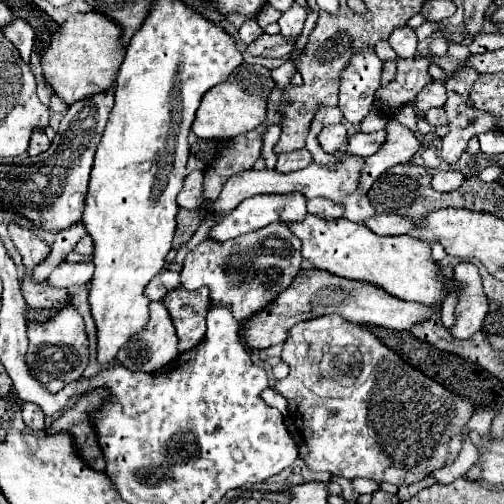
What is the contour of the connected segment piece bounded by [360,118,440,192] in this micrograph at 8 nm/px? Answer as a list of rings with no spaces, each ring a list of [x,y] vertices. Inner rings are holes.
[[[396,118],[388,120],[388,124],[384,126],[384,132],[386,132],[386,140],[384,140],[382,148],[376,154],[366,158],[366,166],[362,170],[362,180],[360,180],[362,192],[368,192],[372,182],[388,168],[392,168],[400,162],[410,162],[422,146],[430,146],[434,140],[440,140],[440,136],[436,136],[436,134],[426,134],[424,138],[416,138]]]

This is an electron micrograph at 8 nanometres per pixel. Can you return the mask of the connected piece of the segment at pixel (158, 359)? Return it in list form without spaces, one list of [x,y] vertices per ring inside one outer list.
[[[162,301],[150,302],[148,324],[118,352],[118,362],[134,372],[156,372],[178,356],[178,338]]]

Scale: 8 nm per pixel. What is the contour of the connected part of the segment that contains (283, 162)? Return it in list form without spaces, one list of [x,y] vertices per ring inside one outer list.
[[[306,148],[296,150],[296,152],[288,152],[288,154],[278,154],[278,164],[276,164],[276,172],[284,172],[284,168],[304,168],[312,162],[310,152]]]

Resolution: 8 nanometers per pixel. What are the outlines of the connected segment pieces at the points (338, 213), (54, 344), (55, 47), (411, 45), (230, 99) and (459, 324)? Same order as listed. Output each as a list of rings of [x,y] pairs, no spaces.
[[[314,198],[308,202],[308,212],[322,218],[322,220],[338,220],[342,218],[342,206],[334,204],[332,200],[322,200]]]
[[[64,306],[62,312],[52,316],[46,324],[30,324],[28,328],[28,364],[36,380],[48,384],[52,380],[74,382],[82,378],[88,366],[88,338],[84,332],[84,320],[72,306]]]
[[[98,12],[72,14],[52,36],[50,46],[40,54],[44,78],[50,88],[68,104],[110,88],[126,52],[124,48],[118,48],[118,36],[120,28]]]
[[[402,26],[402,28],[394,28],[394,32],[390,34],[388,38],[390,46],[394,48],[394,52],[400,56],[400,58],[412,58],[416,56],[416,34],[410,26]]]
[[[246,62],[240,64],[228,76],[226,82],[220,82],[202,96],[200,108],[192,124],[192,132],[204,140],[216,140],[216,138],[234,138],[238,134],[254,130],[258,124],[266,120],[266,98],[272,86],[274,80],[270,78],[268,68]]]
[[[462,262],[454,268],[454,278],[462,284],[460,302],[454,310],[454,326],[450,328],[452,338],[466,340],[482,328],[484,316],[488,312],[488,300],[482,290],[478,268],[470,262]]]

